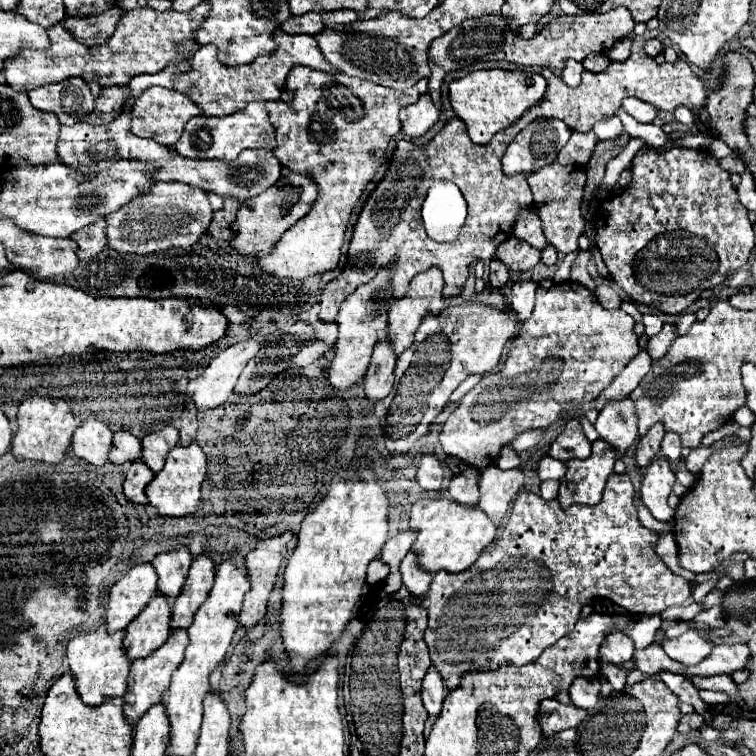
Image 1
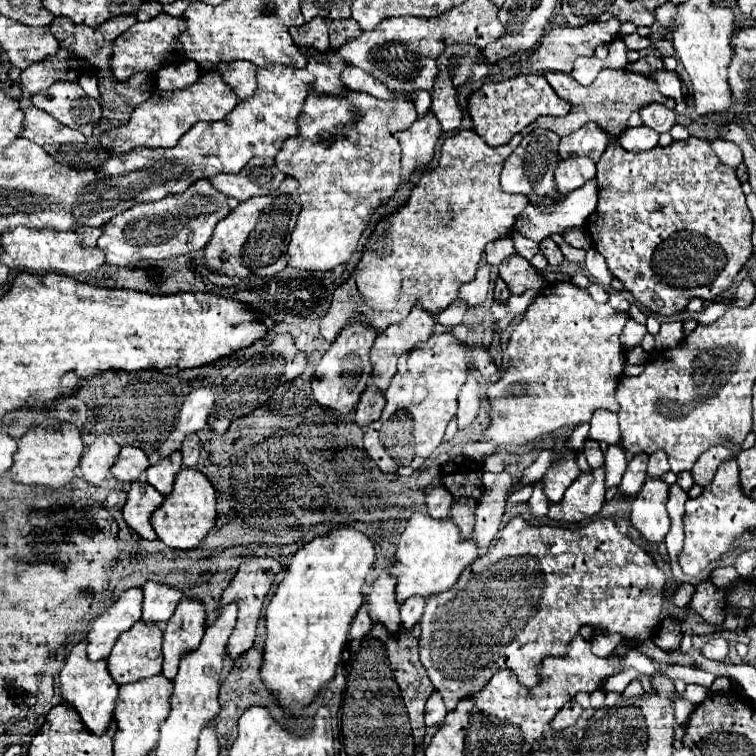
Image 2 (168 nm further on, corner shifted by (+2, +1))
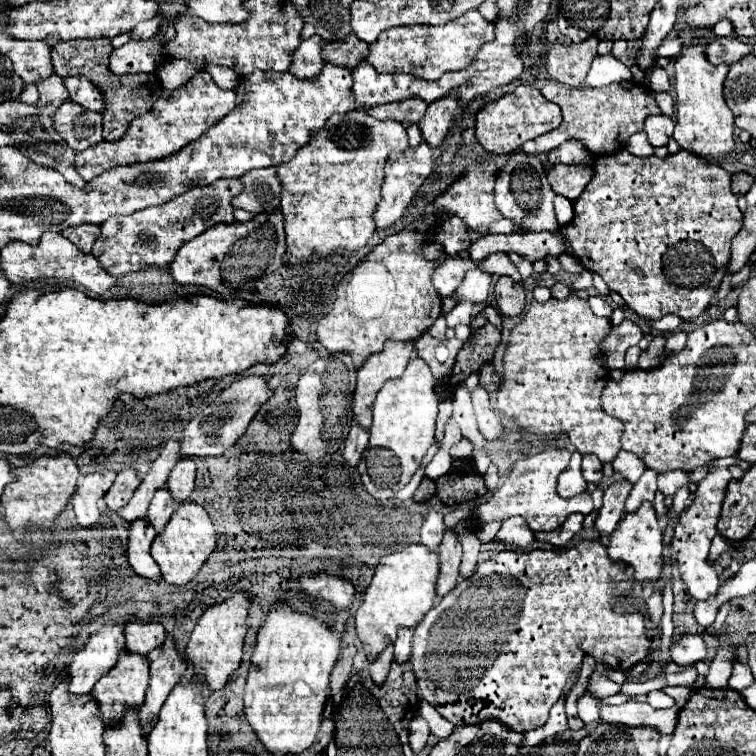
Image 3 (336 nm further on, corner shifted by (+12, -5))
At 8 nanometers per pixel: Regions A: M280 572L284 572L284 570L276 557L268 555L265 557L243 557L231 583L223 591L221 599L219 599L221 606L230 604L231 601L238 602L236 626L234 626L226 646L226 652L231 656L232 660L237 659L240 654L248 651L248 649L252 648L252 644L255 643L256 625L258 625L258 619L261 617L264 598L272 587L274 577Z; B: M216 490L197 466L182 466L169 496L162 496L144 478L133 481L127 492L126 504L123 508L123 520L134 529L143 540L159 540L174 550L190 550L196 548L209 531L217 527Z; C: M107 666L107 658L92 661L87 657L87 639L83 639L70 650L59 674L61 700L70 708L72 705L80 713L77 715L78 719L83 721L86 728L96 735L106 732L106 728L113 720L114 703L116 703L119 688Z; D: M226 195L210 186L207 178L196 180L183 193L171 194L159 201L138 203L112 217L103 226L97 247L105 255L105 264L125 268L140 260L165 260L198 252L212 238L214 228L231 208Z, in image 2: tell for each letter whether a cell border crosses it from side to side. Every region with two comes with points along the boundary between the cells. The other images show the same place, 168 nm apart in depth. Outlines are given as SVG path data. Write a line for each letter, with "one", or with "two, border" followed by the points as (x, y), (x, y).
A: one
B: two, border (163, 496), (159, 507), (150, 516), (151, 527), (157, 537)
C: one
D: one

